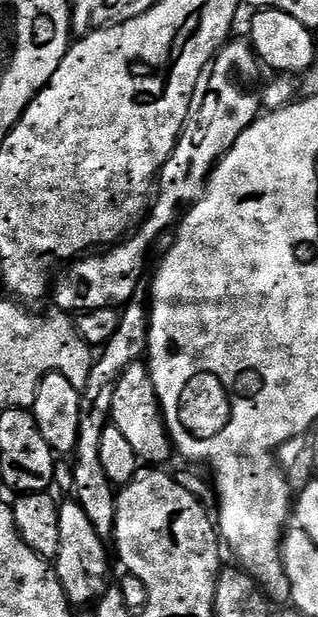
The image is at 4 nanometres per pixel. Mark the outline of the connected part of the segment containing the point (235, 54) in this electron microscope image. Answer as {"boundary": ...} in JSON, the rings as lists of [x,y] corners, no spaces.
{"boundary":[[[230,40],[222,46],[220,52],[210,62],[208,70],[201,75],[201,83],[197,85],[197,93],[193,95],[193,103],[189,109],[185,126],[181,129],[179,140],[156,179],[155,194],[157,190],[157,199],[154,202],[152,199],[141,225],[124,240],[108,247],[104,252],[96,253],[99,255],[95,258],[89,258],[93,256],[78,257],[70,265],[74,266],[58,282],[56,279],[51,296],[57,300],[56,309],[58,311],[84,312],[99,308],[124,308],[133,298],[138,297],[140,290],[137,289],[141,286],[141,277],[145,274],[145,265],[149,262],[149,253],[152,252],[157,237],[169,225],[170,229],[178,221],[179,215],[188,210],[200,198],[201,193],[205,191],[205,183],[209,181],[209,175],[213,172],[213,167],[233,147],[235,140],[239,140],[241,133],[262,113],[261,90],[259,89],[263,82],[261,73],[263,73],[262,67],[248,41]]]}

